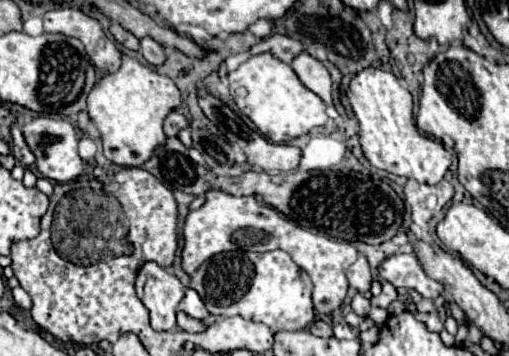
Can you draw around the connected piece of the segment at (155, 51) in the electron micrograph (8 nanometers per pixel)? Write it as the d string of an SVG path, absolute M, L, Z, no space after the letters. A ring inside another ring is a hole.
M151 37L141 39L141 55L143 55L143 57L147 59L147 63L149 63L149 65L153 65L153 67L163 65L163 63L165 63L165 59L167 59L167 55L165 55L163 47L161 47L157 41L153 41Z

